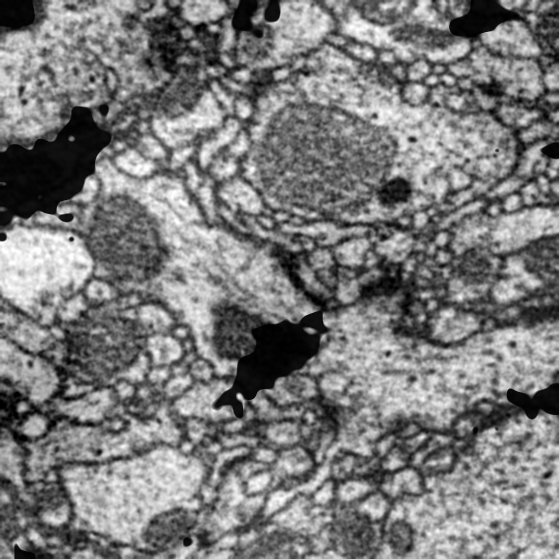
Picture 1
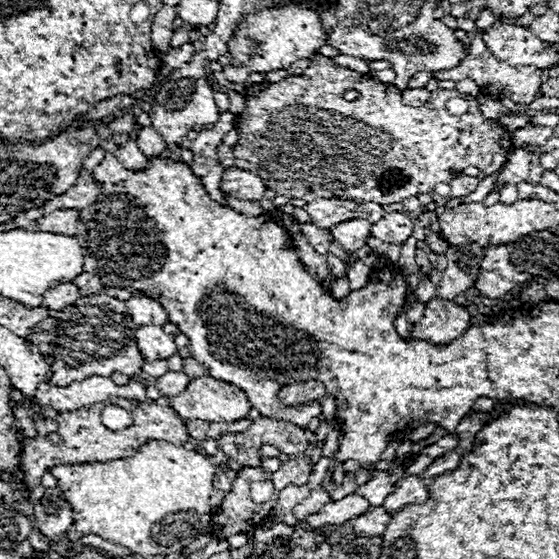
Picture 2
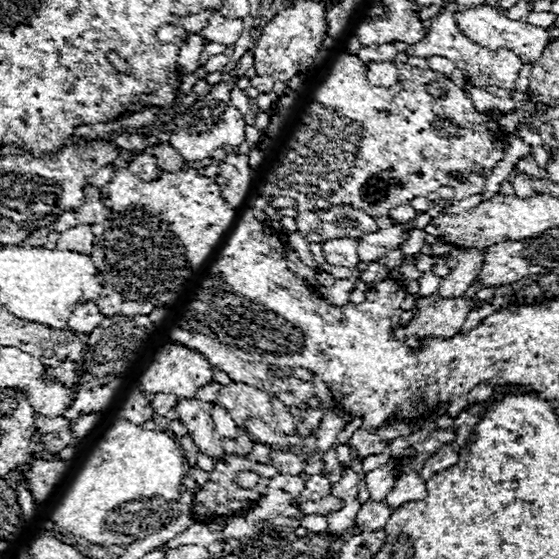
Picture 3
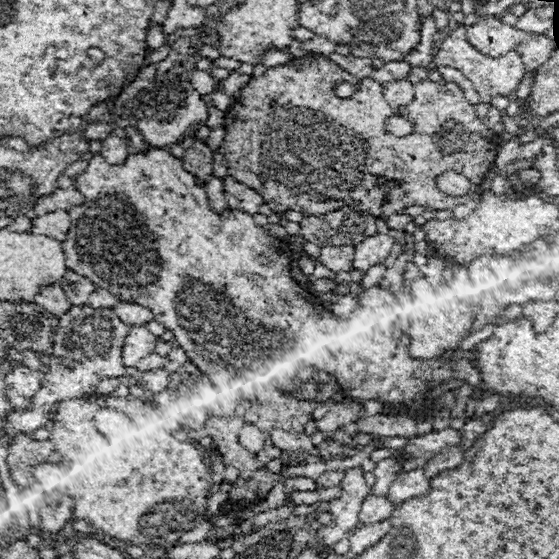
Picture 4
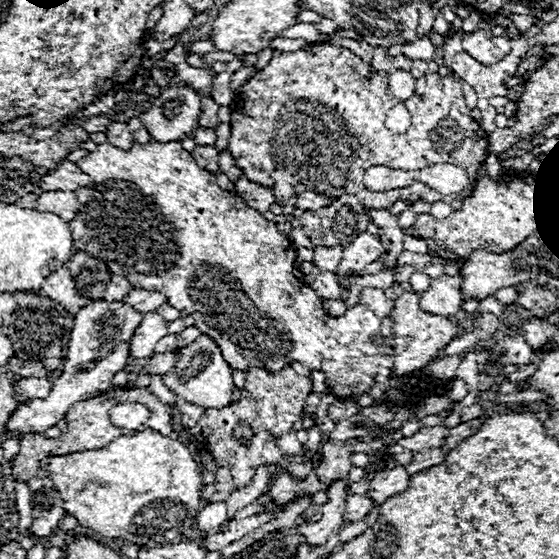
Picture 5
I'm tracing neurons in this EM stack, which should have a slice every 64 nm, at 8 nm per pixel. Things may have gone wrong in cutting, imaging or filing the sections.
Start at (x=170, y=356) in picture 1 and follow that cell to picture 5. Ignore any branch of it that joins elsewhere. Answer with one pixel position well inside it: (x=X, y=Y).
(x=153, y=329)

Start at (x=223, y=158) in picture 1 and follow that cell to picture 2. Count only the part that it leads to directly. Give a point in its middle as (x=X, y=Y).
(x=225, y=154)

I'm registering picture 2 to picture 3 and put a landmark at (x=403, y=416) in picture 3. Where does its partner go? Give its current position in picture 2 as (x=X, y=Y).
(x=401, y=422)

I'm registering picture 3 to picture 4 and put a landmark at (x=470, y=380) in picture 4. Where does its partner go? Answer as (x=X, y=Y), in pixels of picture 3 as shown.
(x=462, y=369)

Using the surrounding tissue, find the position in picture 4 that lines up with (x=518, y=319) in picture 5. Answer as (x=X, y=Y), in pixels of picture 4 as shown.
(x=523, y=308)

